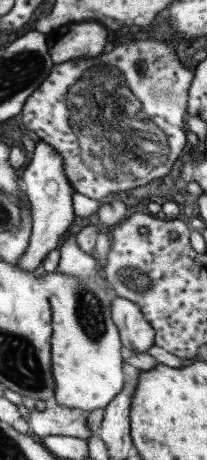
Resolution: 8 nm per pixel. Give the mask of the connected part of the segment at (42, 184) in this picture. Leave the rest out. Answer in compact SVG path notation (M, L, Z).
M40 140L29 155L29 166L19 172L22 192L26 194L32 213L32 233L26 253L17 260L22 271L40 271L46 254L57 249L57 244L68 234L76 219L72 196L75 192L65 174L65 165L56 150Z

